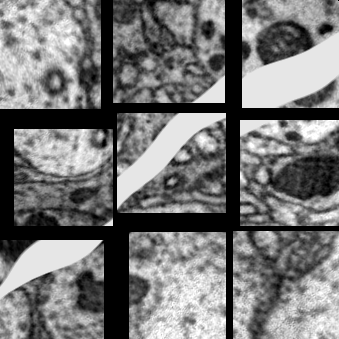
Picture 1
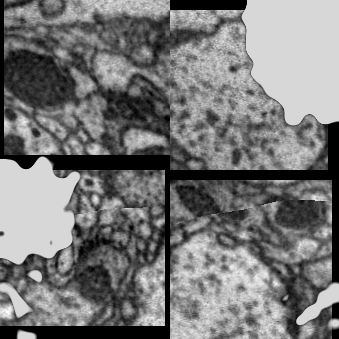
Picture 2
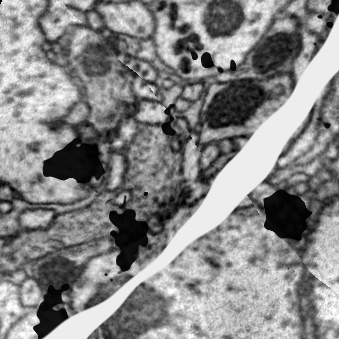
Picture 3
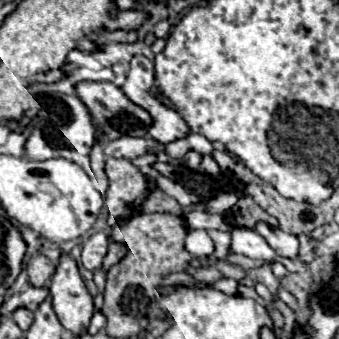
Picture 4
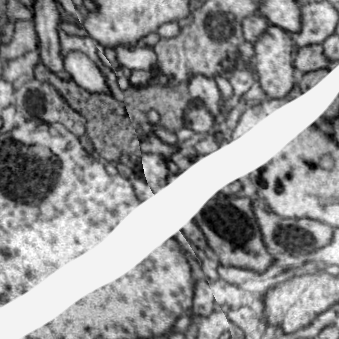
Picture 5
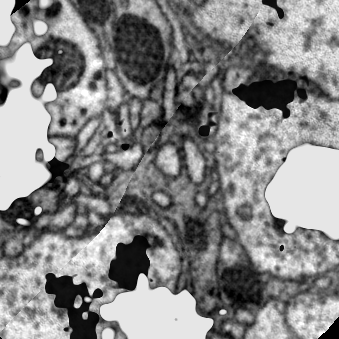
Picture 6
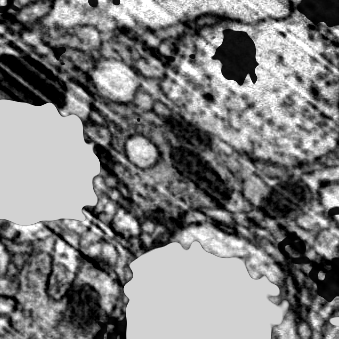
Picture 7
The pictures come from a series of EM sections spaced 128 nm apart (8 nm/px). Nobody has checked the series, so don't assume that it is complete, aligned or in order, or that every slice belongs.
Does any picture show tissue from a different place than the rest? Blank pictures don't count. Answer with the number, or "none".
none

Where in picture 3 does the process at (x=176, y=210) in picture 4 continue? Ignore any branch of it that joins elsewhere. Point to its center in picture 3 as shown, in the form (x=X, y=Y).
(x=155, y=175)

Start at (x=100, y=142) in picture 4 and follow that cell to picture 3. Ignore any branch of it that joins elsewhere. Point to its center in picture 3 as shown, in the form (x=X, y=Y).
(x=243, y=109)

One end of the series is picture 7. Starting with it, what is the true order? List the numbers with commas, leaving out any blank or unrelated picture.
7, 2, 6, 1, 3, 5, 4

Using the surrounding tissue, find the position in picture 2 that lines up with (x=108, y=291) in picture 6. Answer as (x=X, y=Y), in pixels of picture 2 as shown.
(x=222, y=317)

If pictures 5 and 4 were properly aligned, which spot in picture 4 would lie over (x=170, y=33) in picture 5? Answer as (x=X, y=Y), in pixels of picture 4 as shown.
(x=160, y=267)

